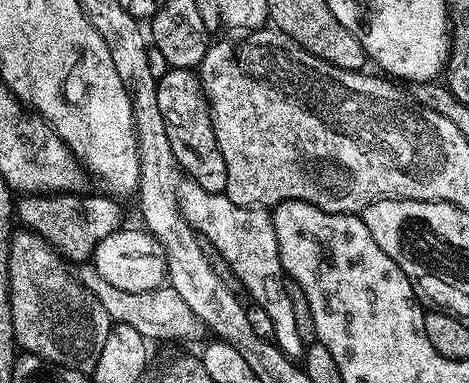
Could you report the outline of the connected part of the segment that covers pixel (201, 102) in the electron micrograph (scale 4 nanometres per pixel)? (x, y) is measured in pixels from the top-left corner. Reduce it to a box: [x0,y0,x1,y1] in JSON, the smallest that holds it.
[156,69,226,194]

